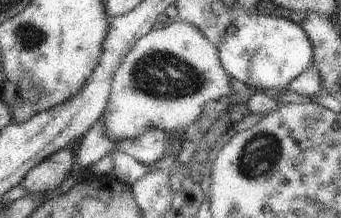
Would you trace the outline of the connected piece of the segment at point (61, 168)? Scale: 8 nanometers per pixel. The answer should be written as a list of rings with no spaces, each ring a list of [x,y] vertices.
[[[60,149],[30,169],[20,181],[20,188],[24,188],[29,193],[39,193],[58,188],[66,180],[72,163],[72,150]]]

